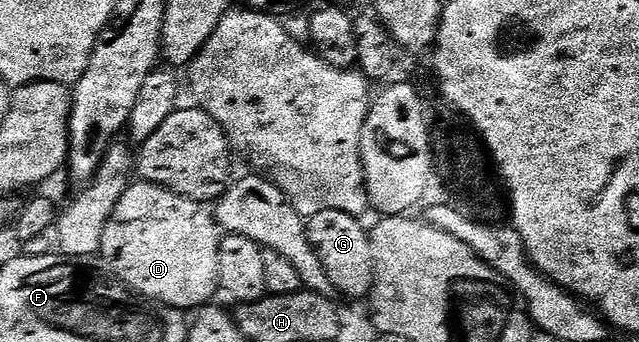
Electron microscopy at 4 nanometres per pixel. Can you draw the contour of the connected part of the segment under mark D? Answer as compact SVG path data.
M136 181L128 186L124 193L122 193L121 200L118 201L117 208L114 209L113 215L109 219L109 223L102 233L102 243L99 254L102 256L103 262L106 264L107 270L115 275L117 280L125 288L131 289L135 294L154 303L163 303L166 307L177 307L178 310L188 313L191 312L191 307L195 309L203 309L213 302L212 299L221 290L220 274L218 273L218 259L220 253L220 240L222 238L221 228L218 226L213 212L209 210L203 203L195 203L186 197L182 197L178 193L168 191L164 187L159 187L153 183L145 183L143 181Z

